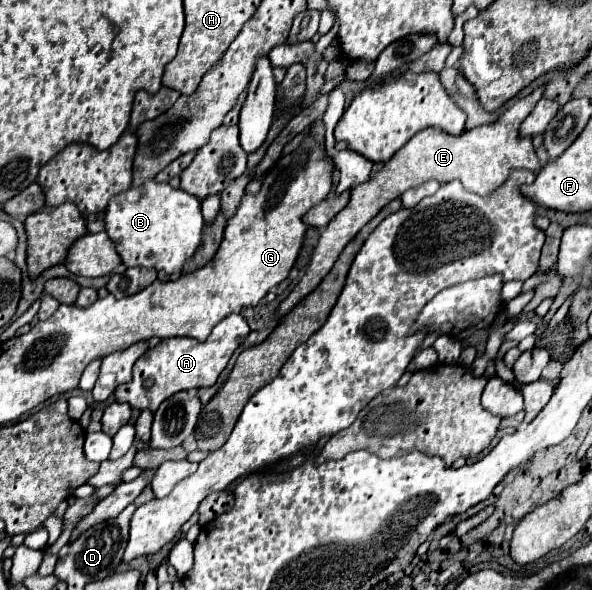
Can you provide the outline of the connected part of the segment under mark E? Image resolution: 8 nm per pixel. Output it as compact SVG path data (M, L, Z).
M544 85L534 89L532 95L524 97L524 99L518 99L512 107L508 107L498 117L498 121L474 127L472 131L464 131L460 135L448 135L448 133L442 133L442 129L436 129L436 127L430 127L430 129L424 129L424 131L416 133L388 163L384 163L384 167L374 177L370 177L366 183L360 183L358 187L352 189L350 203L322 231L320 241L318 241L318 245L312 253L308 271L304 273L300 283L292 289L292 293L282 301L282 305L278 309L278 315L288 313L298 301L302 301L310 291L314 291L316 285L332 269L332 265L336 263L338 255L348 245L348 241L384 205L388 205L392 199L400 197L406 189L410 189L414 185L420 185L428 179L436 179L440 183L458 179L458 181L462 181L464 189L486 197L486 195L492 195L508 179L508 173L512 169L528 169L532 173L538 173L542 169L542 165L540 165L540 161L536 157L536 151L532 147L532 139L520 135L520 123L530 115L530 111L536 107L536 103L540 101L542 95L544 95Z

